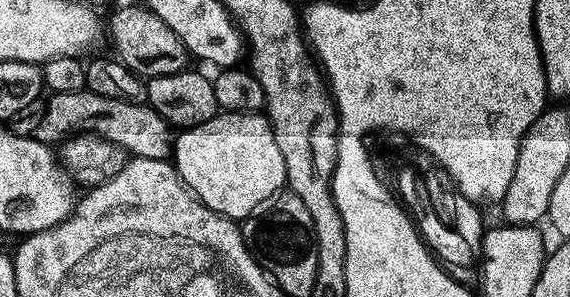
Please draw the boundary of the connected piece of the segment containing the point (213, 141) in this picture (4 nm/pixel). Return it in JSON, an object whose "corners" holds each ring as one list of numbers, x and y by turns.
{"corners":[[223,111,200,126,185,129,175,141,172,163,200,203,235,222,255,215,286,183,284,154,280,154,274,128,262,114]]}

